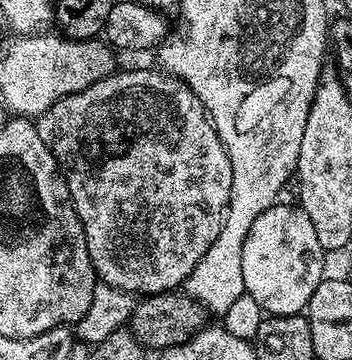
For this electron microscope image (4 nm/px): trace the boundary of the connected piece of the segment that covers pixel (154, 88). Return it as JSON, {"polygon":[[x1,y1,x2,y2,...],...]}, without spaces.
{"polygon":[[154,68,155,70,124,69,92,83,92,87,84,87,84,91,76,91,76,95,68,95,64,99,52,103,52,107,48,107,48,111,44,111,36,118,38,134,40,139,44,139,50,150,54,152,58,166,62,168,74,210,86,236,88,259,92,259,92,267,97,280,133,295,169,293,185,286,193,269,203,259,205,252,212,247,212,243,216,242,216,235,220,235,226,222,226,212,230,209,234,168,232,159,228,155,216,127,210,121,205,107,186,84,179,81,177,77,172,77,169,73,159,71,157,68]]}

